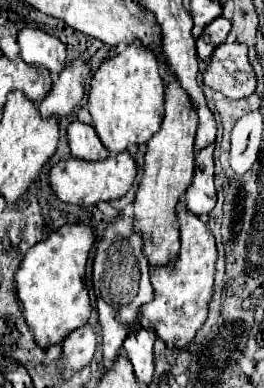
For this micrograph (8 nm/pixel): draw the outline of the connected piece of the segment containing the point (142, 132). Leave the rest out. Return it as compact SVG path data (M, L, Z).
M134 41L120 55L102 61L90 83L88 109L92 127L100 133L100 141L110 153L116 155L128 151L130 145L146 143L152 133L160 131L160 121L164 117L164 81L160 77L156 53L142 41Z

